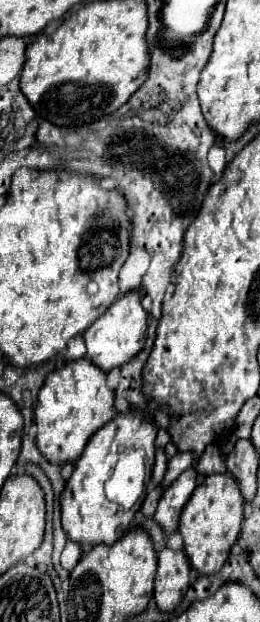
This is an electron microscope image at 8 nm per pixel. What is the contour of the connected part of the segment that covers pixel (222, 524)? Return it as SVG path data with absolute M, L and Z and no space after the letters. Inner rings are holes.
M212 474L194 490L180 516L180 534L184 538L184 554L198 574L218 572L230 556L230 548L238 540L244 518L244 500L232 474Z

